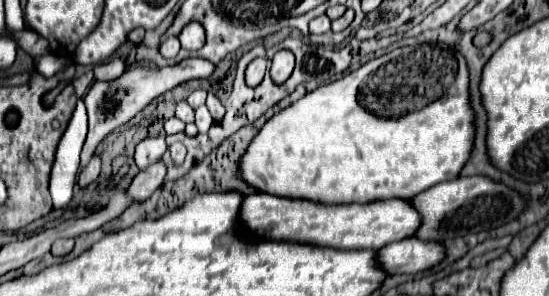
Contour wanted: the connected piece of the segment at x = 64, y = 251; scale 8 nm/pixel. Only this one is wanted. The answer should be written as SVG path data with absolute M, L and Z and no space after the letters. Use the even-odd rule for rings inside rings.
M56 239L54 245L52 245L52 255L56 257L62 257L62 255L68 255L74 247L74 239Z

